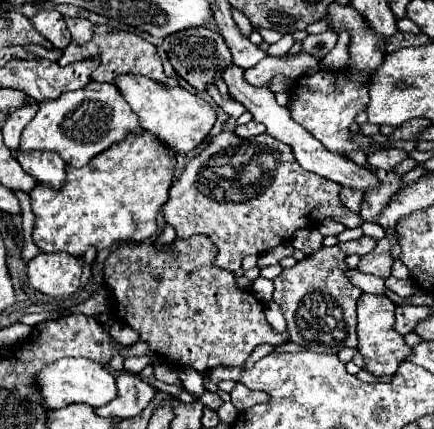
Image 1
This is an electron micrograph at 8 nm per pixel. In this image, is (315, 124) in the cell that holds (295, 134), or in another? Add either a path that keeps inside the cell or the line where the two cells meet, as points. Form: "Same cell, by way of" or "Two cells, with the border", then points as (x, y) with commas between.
Two cells, with the border (287, 106), (289, 111), (291, 111), (291, 117), (299, 125), (305, 127), (315, 139), (321, 141), (329, 151), (336, 154), (346, 154)

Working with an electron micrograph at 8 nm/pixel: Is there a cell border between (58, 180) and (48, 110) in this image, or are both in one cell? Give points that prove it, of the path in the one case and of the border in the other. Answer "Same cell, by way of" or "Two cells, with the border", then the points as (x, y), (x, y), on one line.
Two cells, with the border (20, 150), (55, 152), (56, 154), (59, 154), (59, 157), (61, 157), (61, 159), (63, 159), (63, 161), (66, 163), (66, 166)

